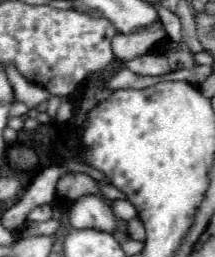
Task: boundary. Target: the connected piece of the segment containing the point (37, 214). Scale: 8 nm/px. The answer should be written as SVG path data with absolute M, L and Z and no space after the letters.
M37 206L29 212L29 220L33 222L45 222L51 218L51 206Z

